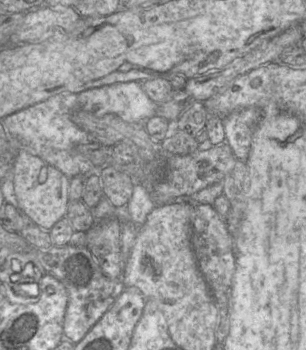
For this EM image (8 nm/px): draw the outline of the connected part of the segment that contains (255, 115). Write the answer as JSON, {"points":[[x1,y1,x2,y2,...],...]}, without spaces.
{"points":[[246,107,222,118,225,143,237,160,246,161,248,158,253,132,262,116,260,108]]}

